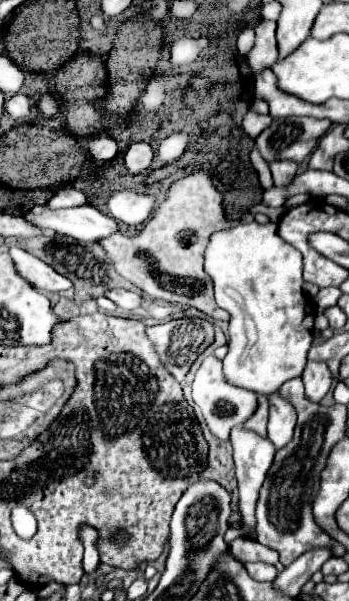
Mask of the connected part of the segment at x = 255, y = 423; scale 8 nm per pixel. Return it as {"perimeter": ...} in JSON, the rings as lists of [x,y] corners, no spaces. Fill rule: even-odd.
{"perimeter":[[[258,395],[258,409],[256,413],[250,417],[250,421],[246,421],[246,429],[254,429],[258,435],[266,437],[266,423],[268,423],[268,397],[266,395]]]}

